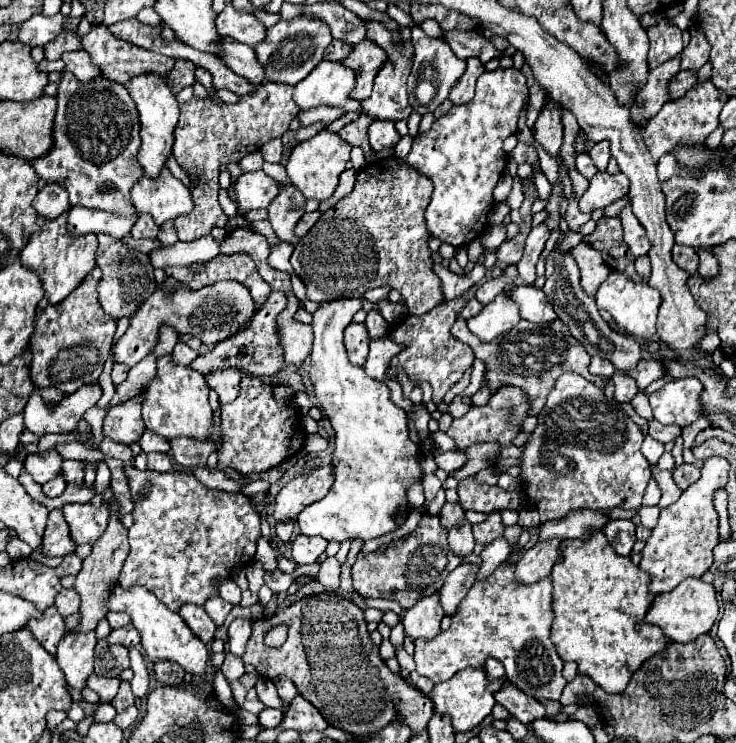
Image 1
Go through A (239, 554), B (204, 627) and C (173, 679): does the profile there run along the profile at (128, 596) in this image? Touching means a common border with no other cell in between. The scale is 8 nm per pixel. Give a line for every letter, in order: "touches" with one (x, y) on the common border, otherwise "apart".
A: touches (151, 592)
B: touches (190, 628)
C: touches (172, 661)

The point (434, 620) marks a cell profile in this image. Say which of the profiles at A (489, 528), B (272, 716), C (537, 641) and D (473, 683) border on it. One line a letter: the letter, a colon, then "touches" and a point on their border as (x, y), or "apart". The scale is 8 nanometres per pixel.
A: apart
B: apart
C: touches (427, 637)
D: apart

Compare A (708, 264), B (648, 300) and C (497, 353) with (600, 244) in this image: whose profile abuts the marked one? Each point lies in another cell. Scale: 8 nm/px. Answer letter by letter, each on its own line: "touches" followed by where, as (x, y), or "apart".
A: apart
B: touches (623, 272)
C: apart

